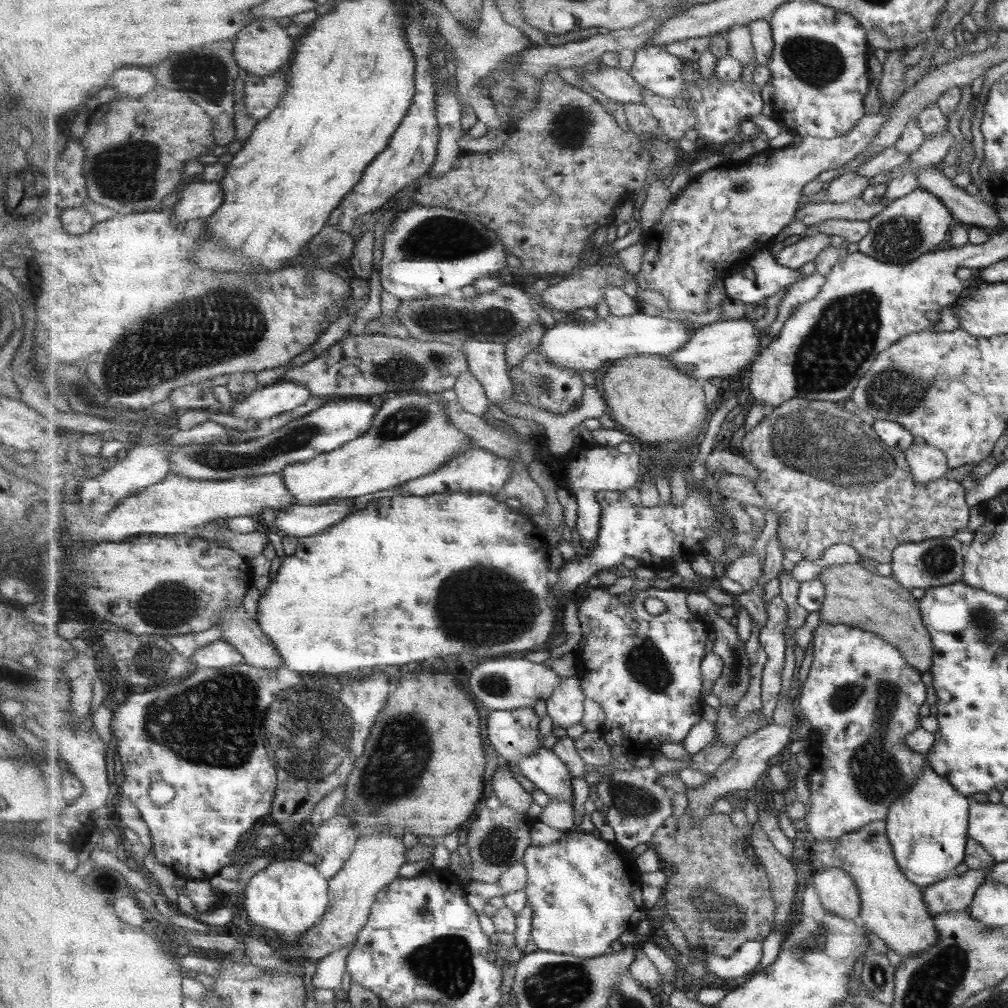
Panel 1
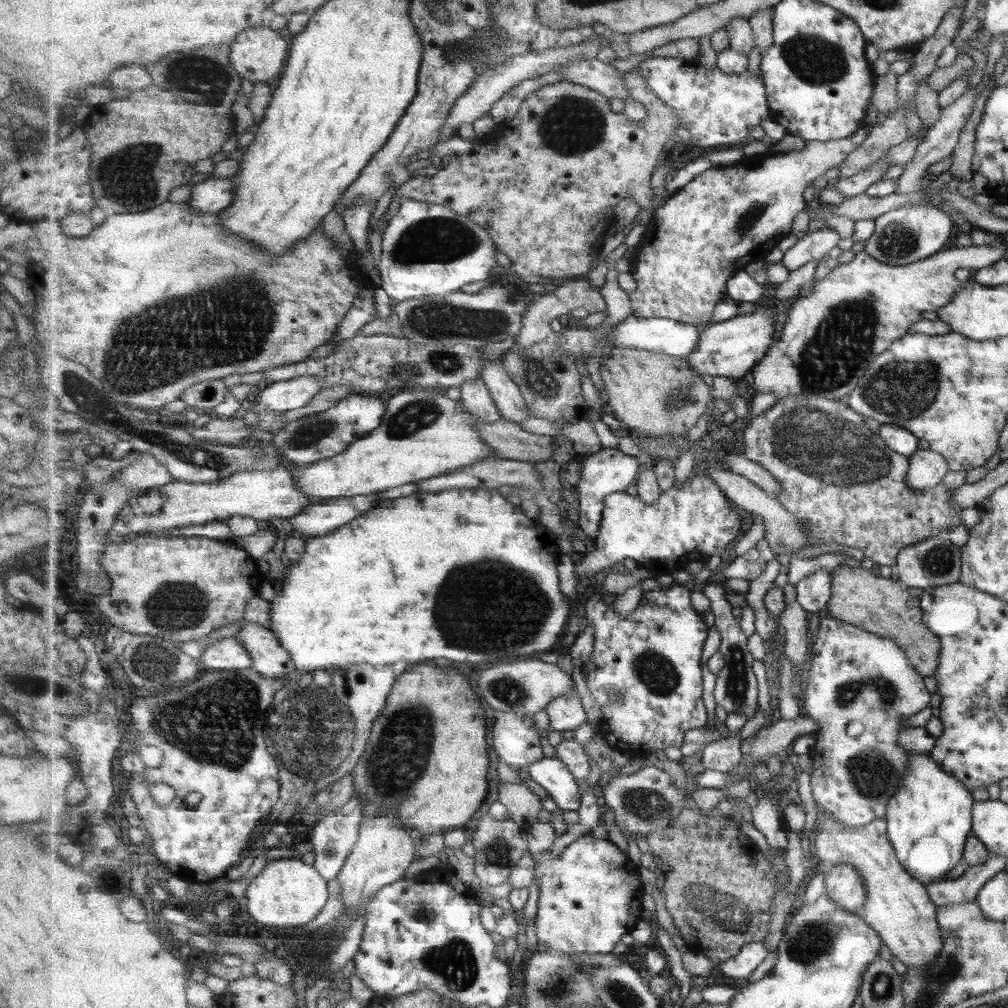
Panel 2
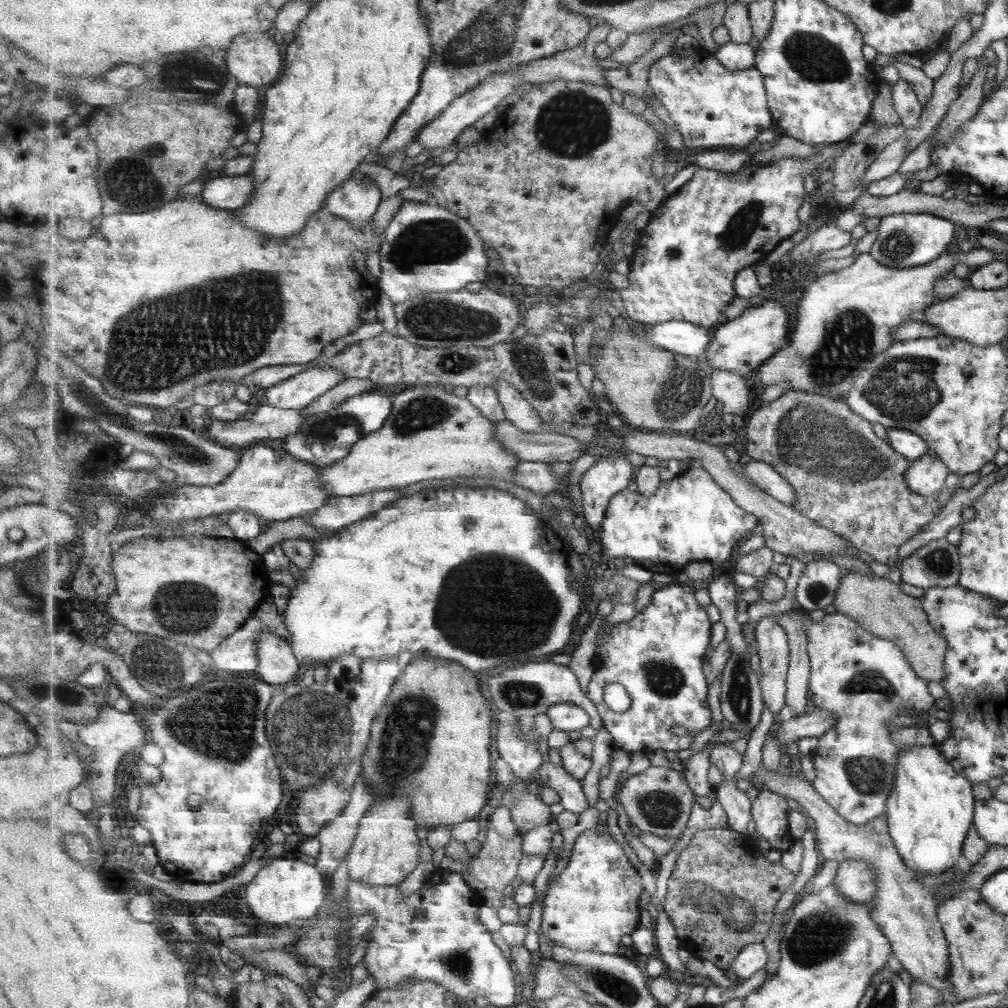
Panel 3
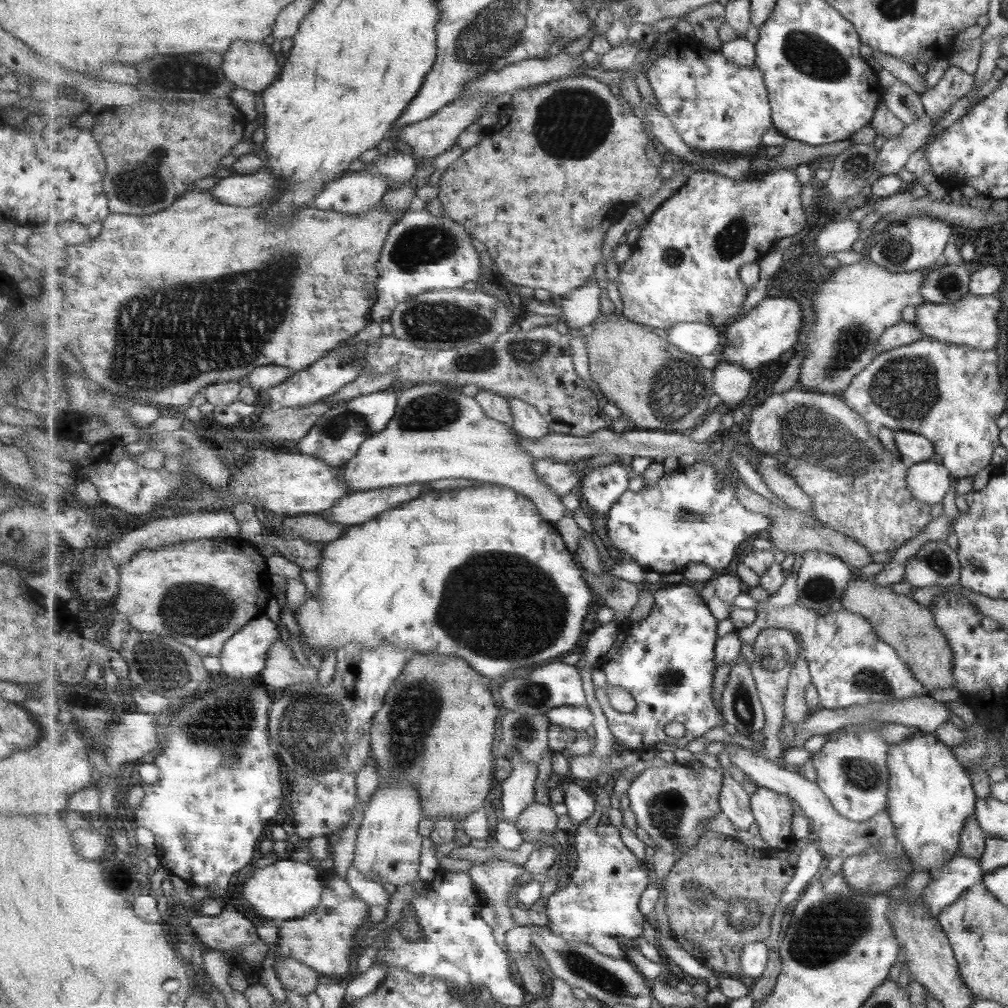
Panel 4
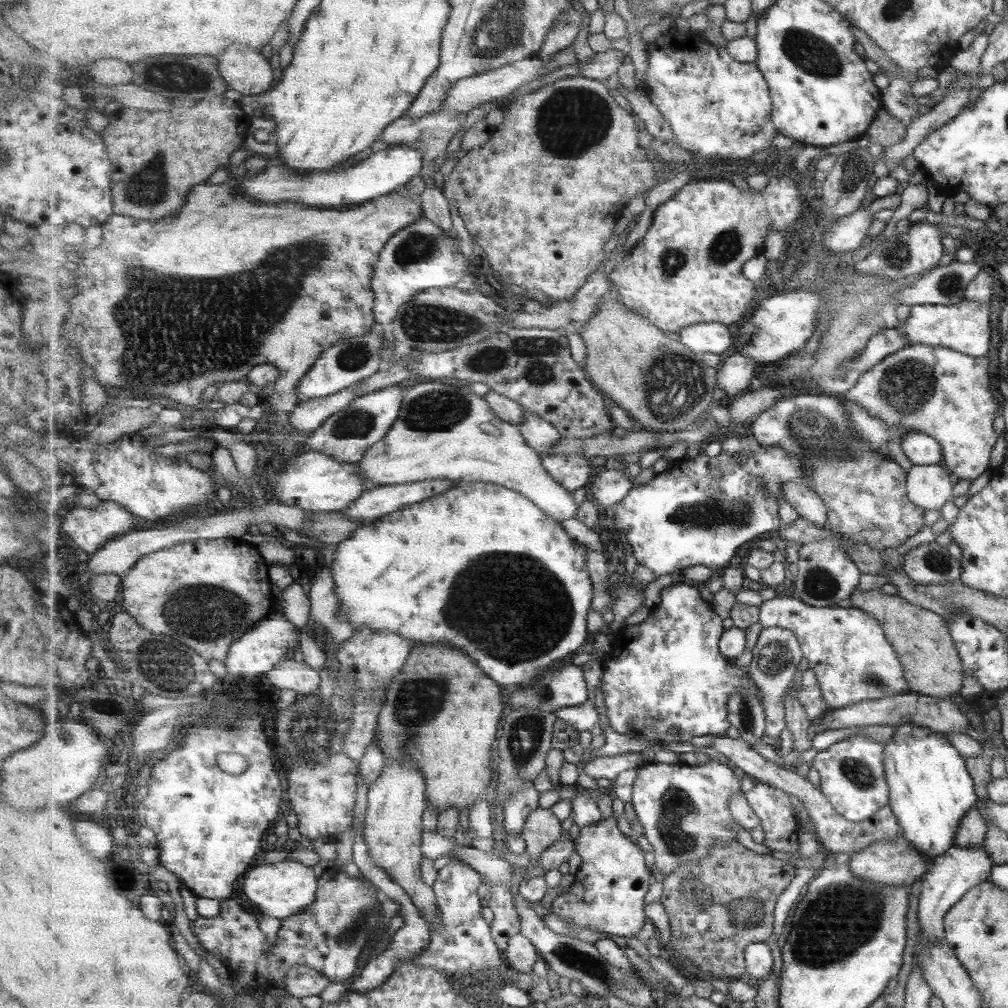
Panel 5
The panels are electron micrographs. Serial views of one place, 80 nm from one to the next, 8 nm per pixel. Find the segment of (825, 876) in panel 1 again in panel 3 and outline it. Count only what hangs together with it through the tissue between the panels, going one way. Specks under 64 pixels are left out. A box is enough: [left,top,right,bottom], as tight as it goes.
[831,860,877,902]

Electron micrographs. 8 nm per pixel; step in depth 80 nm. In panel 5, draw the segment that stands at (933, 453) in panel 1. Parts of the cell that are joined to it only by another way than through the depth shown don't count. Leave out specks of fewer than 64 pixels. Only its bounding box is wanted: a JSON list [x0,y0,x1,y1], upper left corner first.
[906,464,951,510]

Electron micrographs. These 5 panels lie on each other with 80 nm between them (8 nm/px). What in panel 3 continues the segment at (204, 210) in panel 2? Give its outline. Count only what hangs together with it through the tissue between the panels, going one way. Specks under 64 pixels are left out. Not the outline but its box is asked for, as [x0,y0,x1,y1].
[201,174,253,210]

